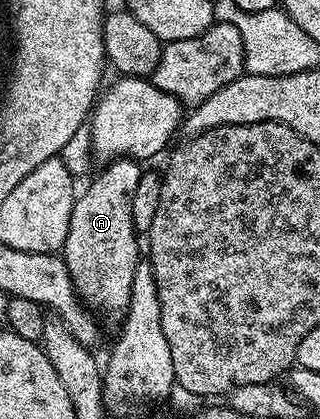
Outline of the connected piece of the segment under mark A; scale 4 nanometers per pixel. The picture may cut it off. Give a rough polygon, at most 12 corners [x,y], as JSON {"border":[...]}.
{"border":[[127,157],[72,204],[62,258],[81,300],[120,317],[142,243]]}

